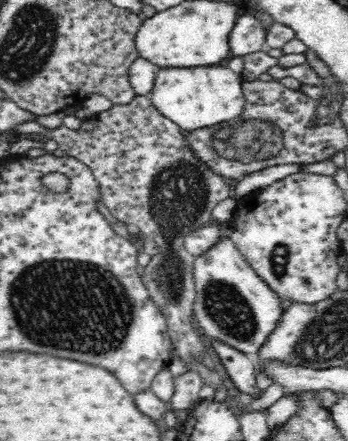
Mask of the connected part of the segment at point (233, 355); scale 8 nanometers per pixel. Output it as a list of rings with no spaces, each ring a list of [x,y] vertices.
[[[211,341],[211,346],[213,346],[217,356],[225,366],[226,372],[236,386],[236,393],[247,392],[251,395],[261,396],[262,392],[256,388],[254,381],[255,368],[247,355],[222,342]]]

